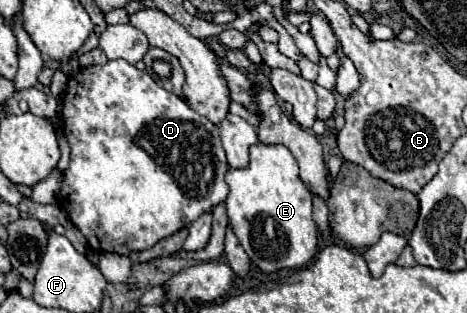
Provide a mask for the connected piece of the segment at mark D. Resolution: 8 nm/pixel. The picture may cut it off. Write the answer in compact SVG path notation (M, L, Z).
M110 60L104 66L82 68L68 80L62 104L62 120L64 130L68 130L72 154L58 204L86 236L94 252L130 254L152 248L228 198L228 186L224 182L228 160L218 126L196 114L184 98L158 86L146 70L138 70L126 60Z

